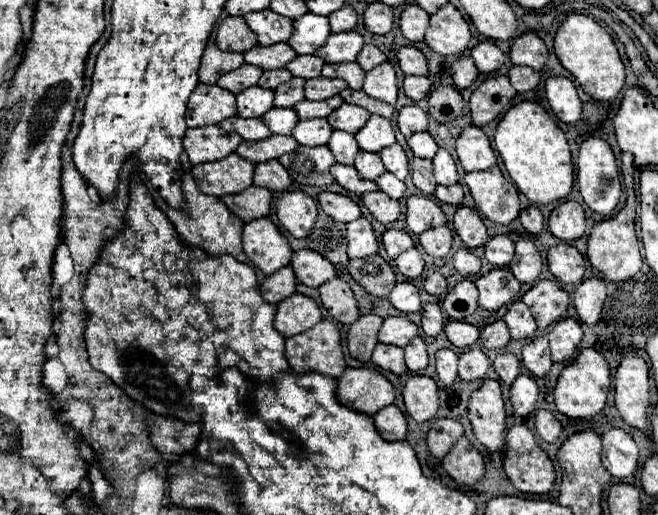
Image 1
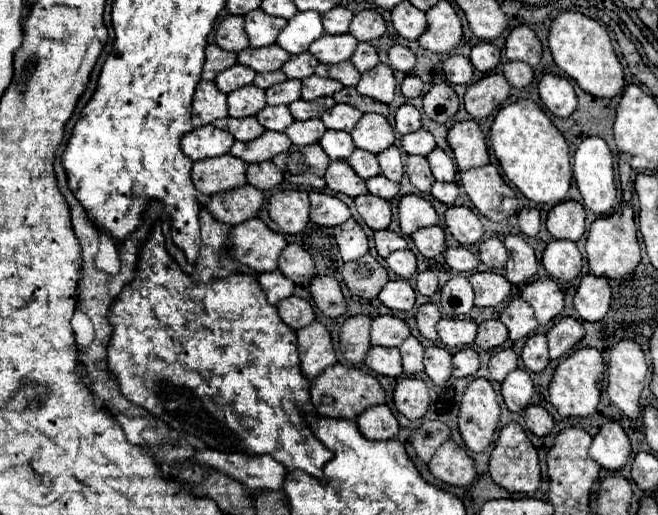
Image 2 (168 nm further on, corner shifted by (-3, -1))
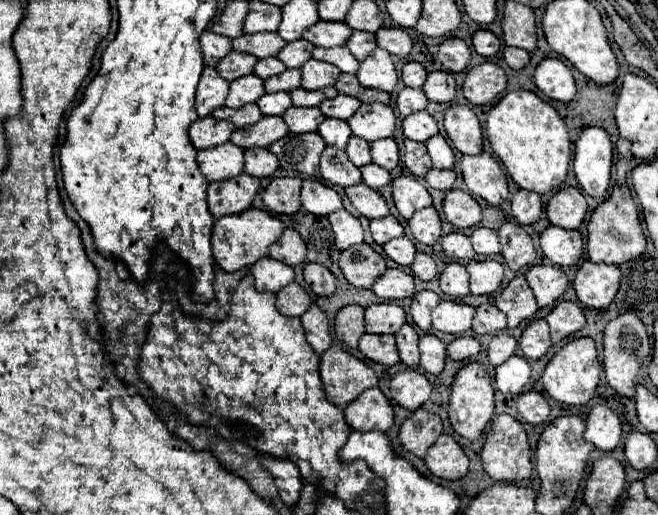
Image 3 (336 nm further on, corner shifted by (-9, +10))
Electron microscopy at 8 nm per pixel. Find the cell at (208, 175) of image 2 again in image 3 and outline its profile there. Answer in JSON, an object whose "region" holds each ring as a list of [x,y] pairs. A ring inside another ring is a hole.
{"region":[[[228,141],[218,147],[200,149],[196,161],[208,181],[224,181],[244,171],[244,149]]]}

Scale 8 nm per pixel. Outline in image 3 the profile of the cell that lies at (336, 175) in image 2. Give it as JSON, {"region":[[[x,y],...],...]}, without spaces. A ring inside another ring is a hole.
{"region":[[[326,147],[322,157],[320,157],[320,175],[328,183],[340,185],[340,187],[350,187],[358,185],[362,181],[358,167],[354,167],[346,153],[336,147]]]}

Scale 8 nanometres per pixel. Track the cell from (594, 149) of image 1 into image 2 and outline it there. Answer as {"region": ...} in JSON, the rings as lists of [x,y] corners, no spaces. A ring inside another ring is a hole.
{"region":[[[586,138],[574,154],[574,180],[582,194],[584,206],[594,214],[608,214],[616,200],[612,152],[608,144],[598,138]]]}

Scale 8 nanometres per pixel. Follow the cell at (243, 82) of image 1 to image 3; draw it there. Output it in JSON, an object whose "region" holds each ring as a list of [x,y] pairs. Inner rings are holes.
{"region":[[[230,51],[226,57],[222,57],[216,65],[216,71],[226,79],[226,81],[234,81],[238,77],[250,75],[254,71],[256,65],[256,57],[248,55],[248,53],[240,53],[240,51]]]}

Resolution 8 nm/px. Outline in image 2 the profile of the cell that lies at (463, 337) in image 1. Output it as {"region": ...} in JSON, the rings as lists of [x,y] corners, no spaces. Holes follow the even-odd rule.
{"region":[[[442,318],[438,322],[438,336],[450,348],[462,348],[474,344],[476,340],[476,324],[472,320],[460,318]]]}

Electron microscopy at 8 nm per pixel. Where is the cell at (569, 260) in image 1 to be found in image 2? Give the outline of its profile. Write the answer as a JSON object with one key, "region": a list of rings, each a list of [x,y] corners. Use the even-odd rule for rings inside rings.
{"region":[[[552,240],[542,254],[542,264],[552,278],[562,280],[562,282],[570,282],[580,276],[582,256],[580,256],[578,246],[574,242]]]}

